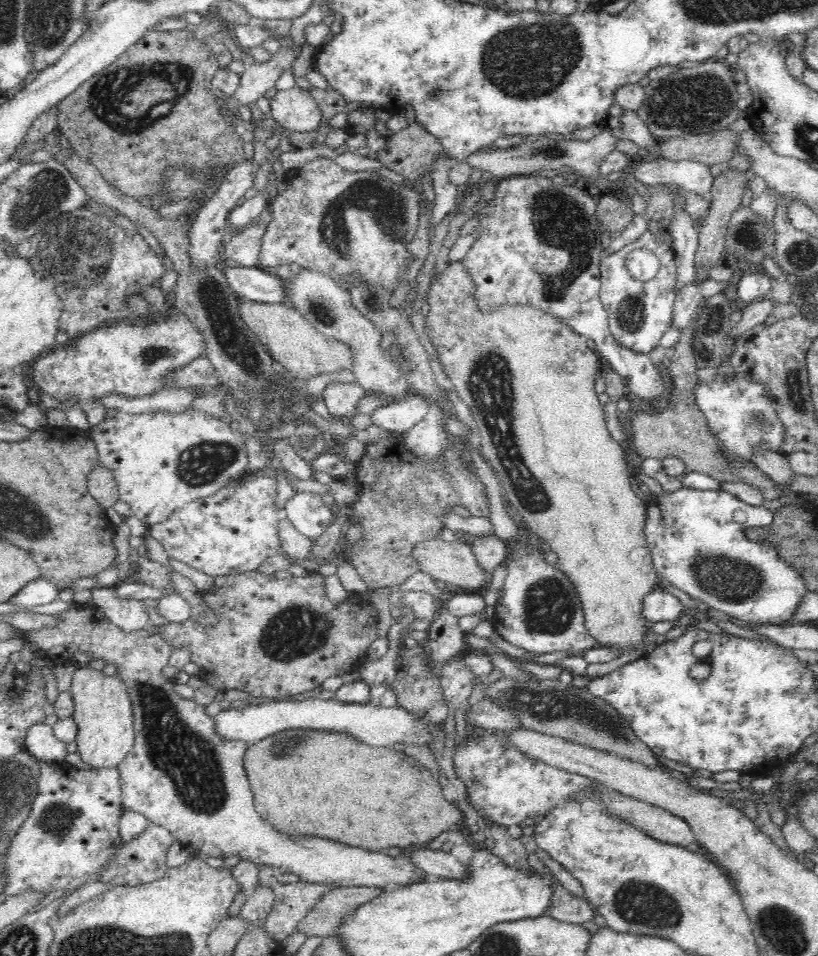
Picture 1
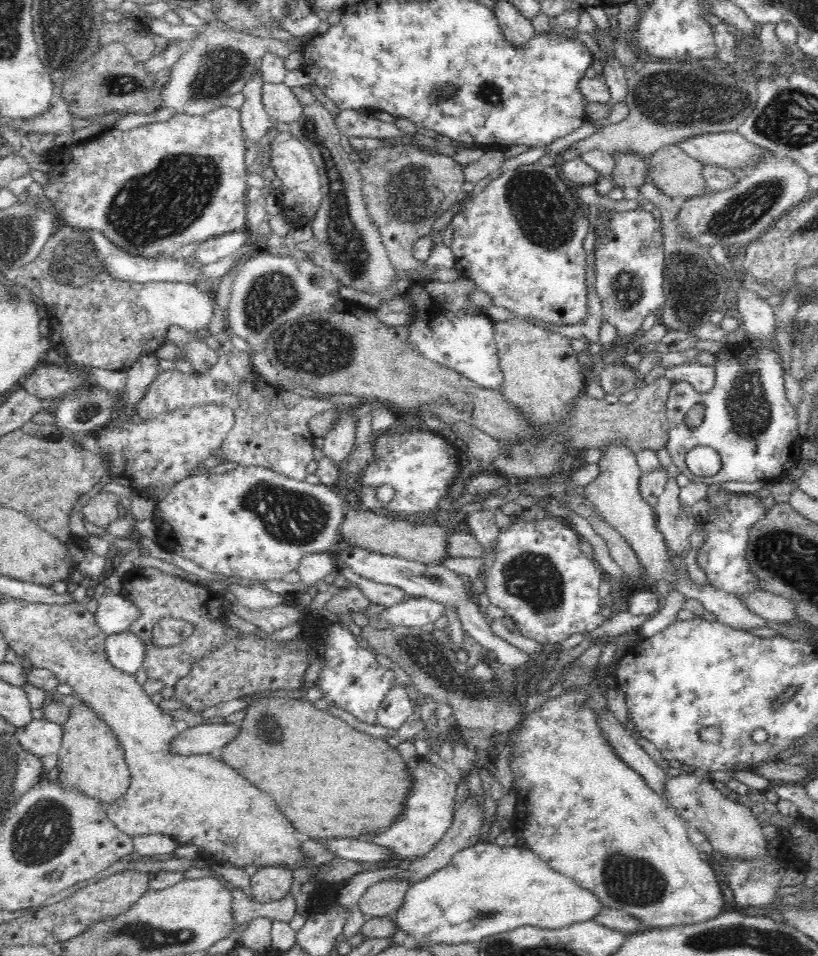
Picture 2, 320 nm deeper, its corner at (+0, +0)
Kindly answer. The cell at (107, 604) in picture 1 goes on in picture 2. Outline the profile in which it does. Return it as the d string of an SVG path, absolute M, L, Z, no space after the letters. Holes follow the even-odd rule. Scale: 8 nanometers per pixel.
M134 631L109 634L106 644L110 661L128 674L136 674L147 660L149 646Z

